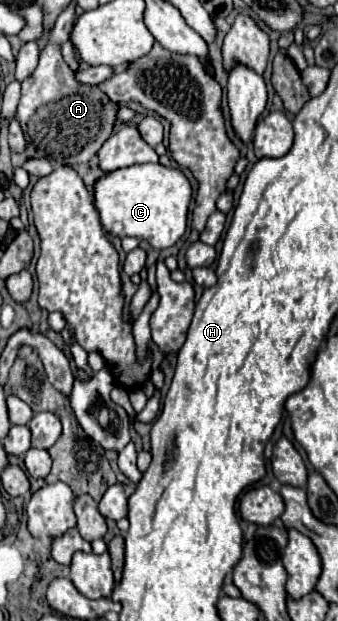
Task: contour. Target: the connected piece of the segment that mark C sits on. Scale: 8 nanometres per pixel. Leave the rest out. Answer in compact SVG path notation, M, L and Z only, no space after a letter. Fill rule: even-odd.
M135 164L105 172L95 182L95 208L101 226L111 236L133 236L147 240L153 248L173 246L187 228L187 210L191 202L191 186L181 170L161 164Z

